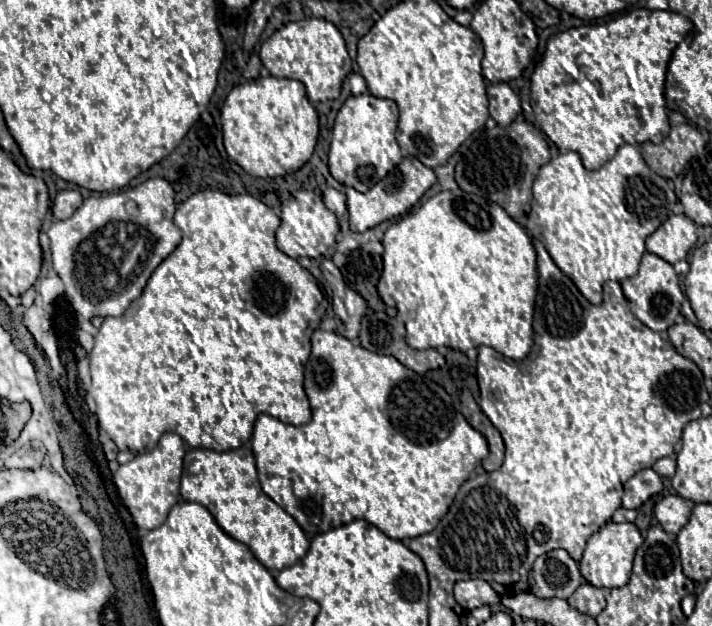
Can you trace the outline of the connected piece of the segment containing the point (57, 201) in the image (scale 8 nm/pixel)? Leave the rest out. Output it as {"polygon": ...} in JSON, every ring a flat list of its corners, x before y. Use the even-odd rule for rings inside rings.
{"polygon":[[60,190,54,198,52,214,56,220,66,220,82,204,82,194,76,190]]}

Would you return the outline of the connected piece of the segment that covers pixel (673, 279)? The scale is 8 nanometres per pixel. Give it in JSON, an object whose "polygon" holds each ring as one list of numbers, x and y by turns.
{"polygon":[[646,252,642,256,642,264,636,276,626,278,620,282,624,288,624,296,628,296,628,306,636,314,640,322,644,322,648,328,656,332,664,332,674,324,674,318,680,314,680,304,684,300,684,294,680,292,678,274,674,272,674,266,662,260,660,256]]}

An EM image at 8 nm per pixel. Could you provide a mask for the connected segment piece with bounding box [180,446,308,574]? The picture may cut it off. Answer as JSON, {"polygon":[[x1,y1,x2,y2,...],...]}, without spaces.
{"polygon":[[246,446,226,452,202,448,188,450,184,456,180,494,184,500,198,502,208,508,218,526,234,540,246,544,256,560,272,574,296,564,308,552,308,538,296,520,262,492,254,454]]}

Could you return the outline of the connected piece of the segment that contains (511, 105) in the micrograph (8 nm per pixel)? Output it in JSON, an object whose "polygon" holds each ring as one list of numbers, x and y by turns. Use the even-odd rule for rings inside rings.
{"polygon":[[506,82,488,86,488,102,490,102,490,116,500,126,508,126,522,112,516,92]]}

